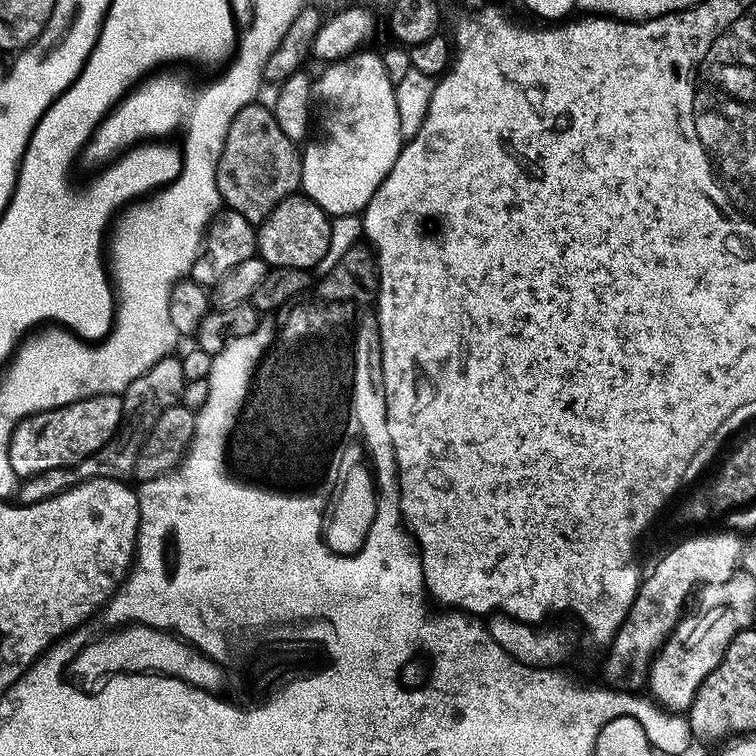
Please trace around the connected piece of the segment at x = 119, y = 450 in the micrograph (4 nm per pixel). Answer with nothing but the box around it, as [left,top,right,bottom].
[27,355,185,501]

